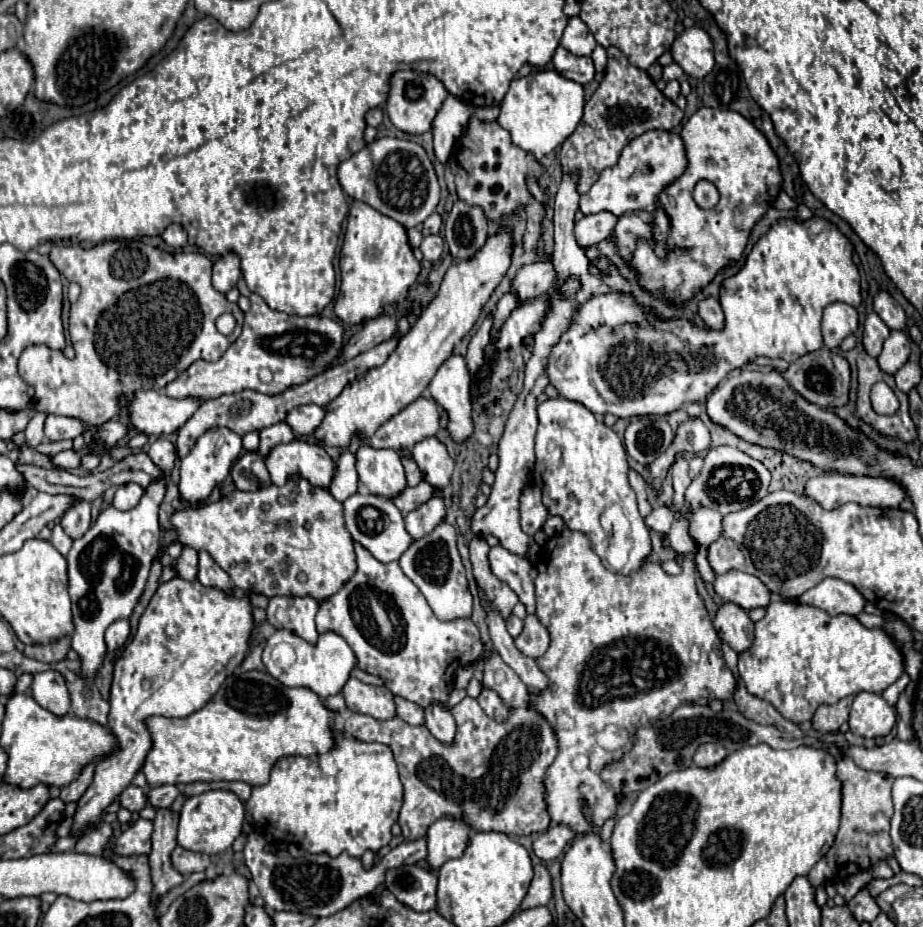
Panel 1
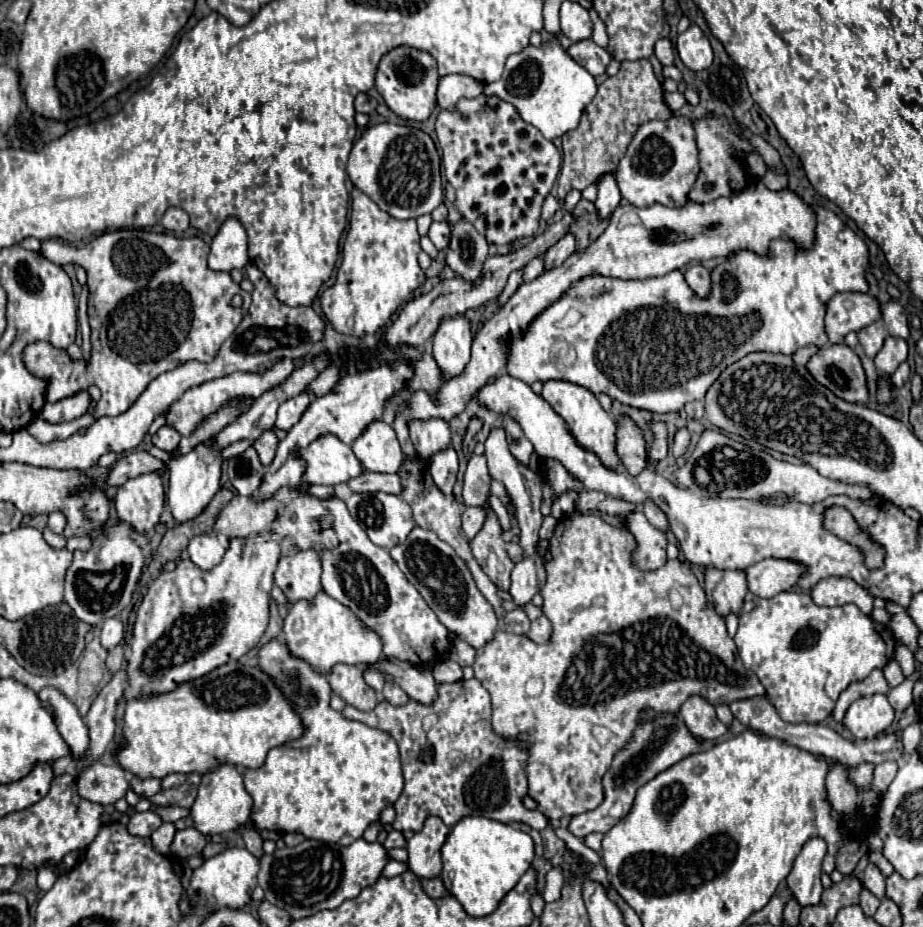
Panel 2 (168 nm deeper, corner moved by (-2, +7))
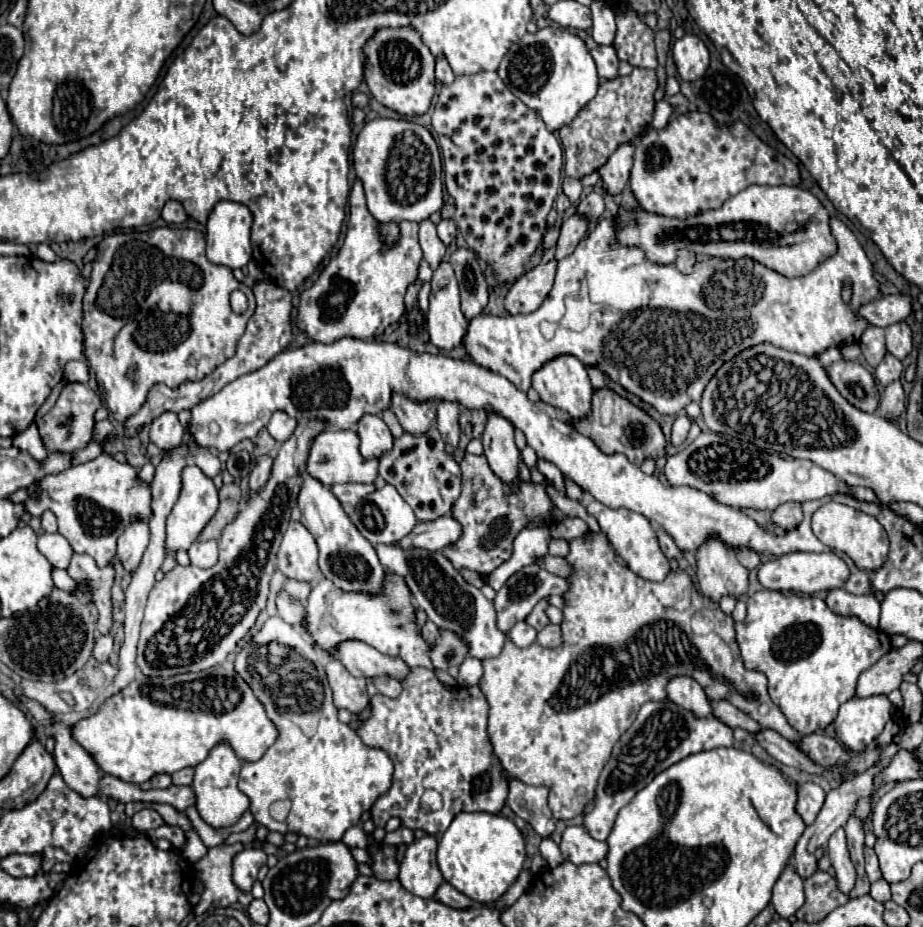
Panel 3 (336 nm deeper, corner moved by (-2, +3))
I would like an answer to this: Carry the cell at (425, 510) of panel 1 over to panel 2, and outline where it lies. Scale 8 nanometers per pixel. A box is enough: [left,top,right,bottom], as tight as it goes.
[430,445,458,493]

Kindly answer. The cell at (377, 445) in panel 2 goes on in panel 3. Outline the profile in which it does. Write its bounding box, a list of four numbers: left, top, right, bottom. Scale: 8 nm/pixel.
[358,415,394,459]

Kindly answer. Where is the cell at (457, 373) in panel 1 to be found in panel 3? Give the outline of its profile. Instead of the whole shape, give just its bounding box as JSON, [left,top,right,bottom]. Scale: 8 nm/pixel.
[428,263,468,351]

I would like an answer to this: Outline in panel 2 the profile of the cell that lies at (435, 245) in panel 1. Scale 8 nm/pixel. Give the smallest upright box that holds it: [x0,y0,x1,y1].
[428,221,450,249]

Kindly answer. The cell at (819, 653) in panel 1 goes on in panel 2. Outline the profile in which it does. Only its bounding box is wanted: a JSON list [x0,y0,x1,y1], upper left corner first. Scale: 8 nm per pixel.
[734,591,896,723]

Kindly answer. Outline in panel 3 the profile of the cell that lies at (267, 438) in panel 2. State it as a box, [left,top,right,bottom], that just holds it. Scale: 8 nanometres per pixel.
[250,455,272,493]

